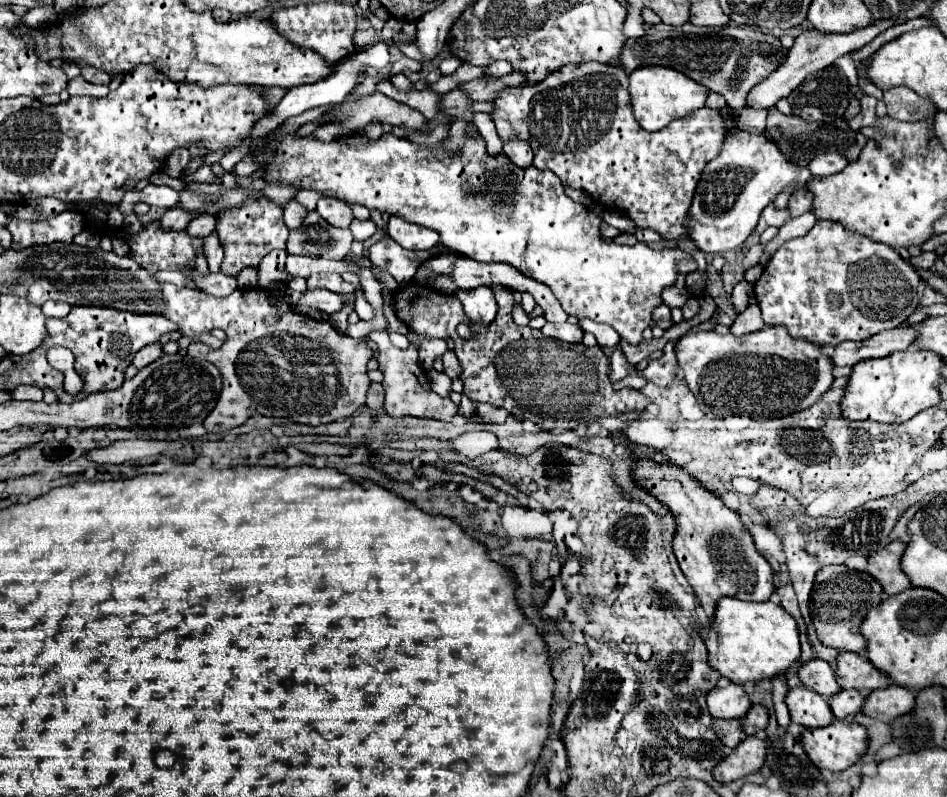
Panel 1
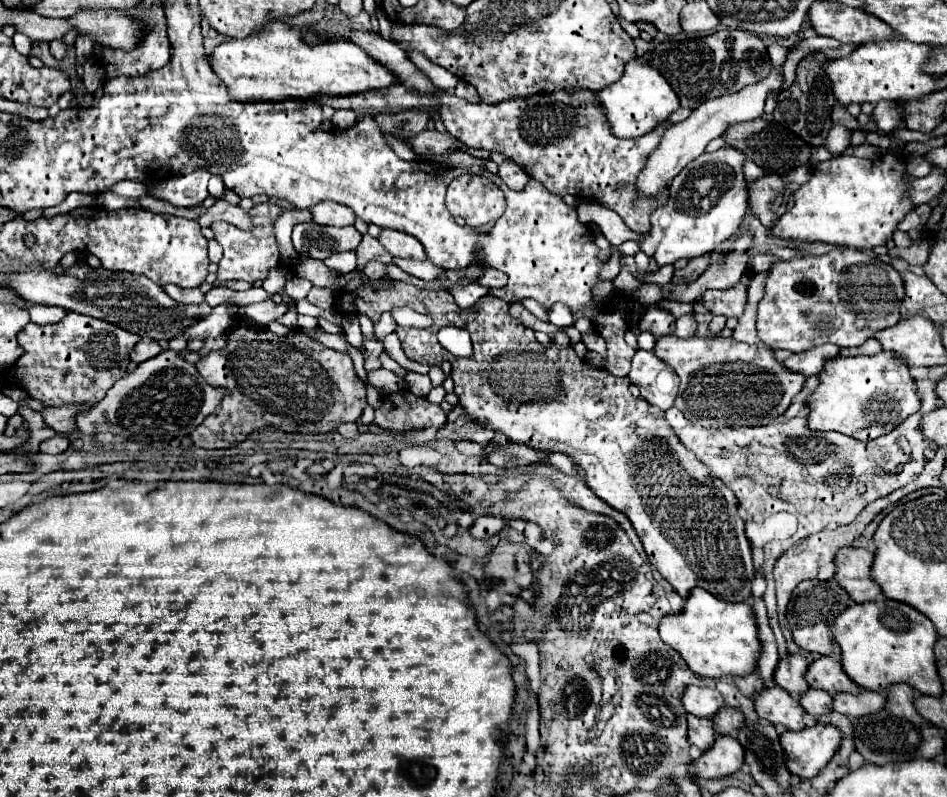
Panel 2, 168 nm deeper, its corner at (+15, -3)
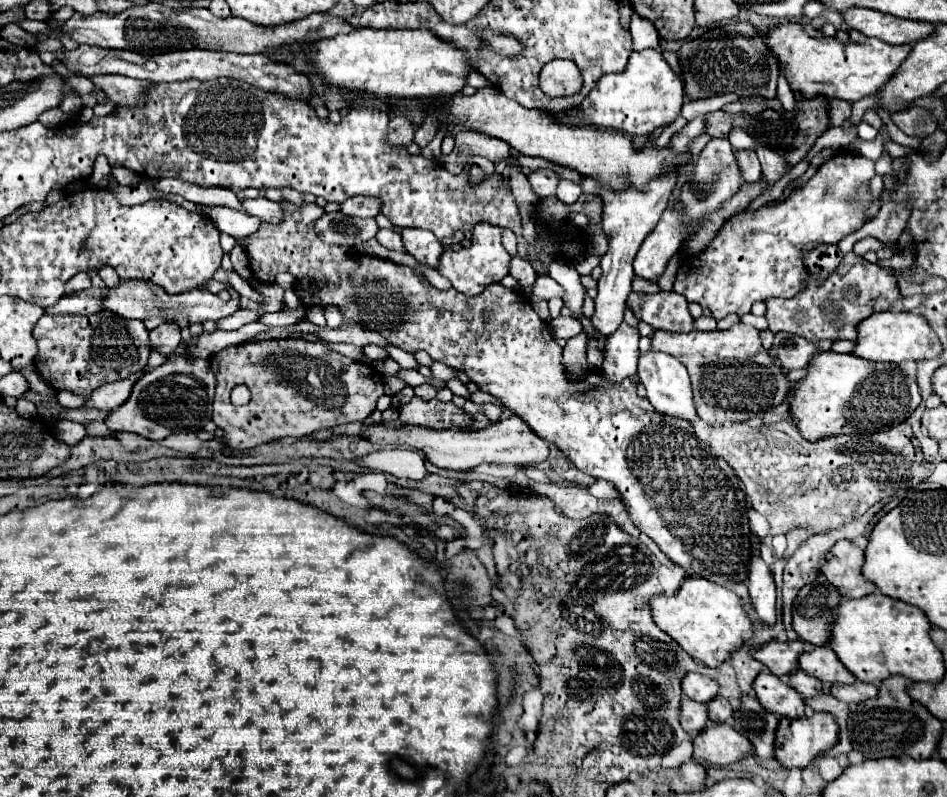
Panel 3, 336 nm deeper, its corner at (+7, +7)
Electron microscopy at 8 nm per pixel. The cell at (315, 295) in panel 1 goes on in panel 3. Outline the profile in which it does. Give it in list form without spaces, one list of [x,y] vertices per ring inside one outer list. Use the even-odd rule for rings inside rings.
[[[119,282],[119,288],[107,290],[109,296],[103,300],[105,308],[123,316],[123,318],[139,318],[143,320],[147,330],[157,328],[163,322],[177,322],[181,328],[193,324],[193,322],[205,322],[205,320],[221,320],[225,316],[231,316],[235,310],[239,310],[239,300],[223,302],[217,294],[211,294],[207,288],[193,288],[189,292],[179,294],[167,294],[161,290],[161,286],[155,286],[153,282]]]

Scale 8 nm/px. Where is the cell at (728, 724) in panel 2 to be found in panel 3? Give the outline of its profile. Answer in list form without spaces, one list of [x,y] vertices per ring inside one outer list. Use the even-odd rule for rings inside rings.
[[[717,696],[717,698],[713,698],[709,704],[707,704],[707,712],[709,712],[709,720],[713,720],[713,722],[729,722],[731,720],[731,716],[733,716],[733,708],[731,708],[731,704],[725,700],[725,698],[721,698],[721,696]]]

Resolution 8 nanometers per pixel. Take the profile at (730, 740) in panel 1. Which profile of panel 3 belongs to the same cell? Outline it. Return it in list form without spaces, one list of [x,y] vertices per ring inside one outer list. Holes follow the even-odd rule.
[[[683,698],[681,700],[681,726],[687,734],[691,736],[697,736],[707,724],[709,724],[709,718],[707,718],[707,706],[705,704],[699,704],[699,702],[693,702],[689,698]]]

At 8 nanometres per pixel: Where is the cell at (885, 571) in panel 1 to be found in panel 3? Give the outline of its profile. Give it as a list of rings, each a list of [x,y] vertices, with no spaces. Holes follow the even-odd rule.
[[[839,540],[831,550],[829,558],[821,566],[821,574],[825,580],[839,590],[845,598],[863,598],[867,594],[873,594],[877,588],[867,582],[861,574],[863,566],[863,550],[853,546],[849,540]]]

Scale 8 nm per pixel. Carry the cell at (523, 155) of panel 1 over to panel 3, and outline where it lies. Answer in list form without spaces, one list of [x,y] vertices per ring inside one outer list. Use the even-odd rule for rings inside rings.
[[[535,170],[533,174],[529,174],[529,182],[531,182],[531,188],[535,194],[539,194],[541,198],[547,198],[547,196],[555,196],[555,190],[557,190],[557,184],[559,184],[561,176],[555,172],[555,170]]]

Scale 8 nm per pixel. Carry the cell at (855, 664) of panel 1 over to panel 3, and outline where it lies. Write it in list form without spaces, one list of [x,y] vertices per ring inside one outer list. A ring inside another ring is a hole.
[[[829,646],[813,648],[811,652],[803,652],[799,656],[799,666],[807,674],[815,676],[827,684],[855,684],[855,676],[841,664],[837,654]]]

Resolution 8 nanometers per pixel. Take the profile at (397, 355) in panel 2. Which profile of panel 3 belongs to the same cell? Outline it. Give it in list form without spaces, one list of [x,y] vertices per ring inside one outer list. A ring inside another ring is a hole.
[[[433,362],[431,372],[433,372],[433,376],[439,378],[439,380],[451,380],[451,378],[457,378],[457,370],[453,370],[453,368],[449,368],[449,366],[441,364],[441,362]]]

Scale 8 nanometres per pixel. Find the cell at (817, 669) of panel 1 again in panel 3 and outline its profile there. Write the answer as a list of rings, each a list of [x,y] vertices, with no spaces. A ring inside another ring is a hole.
[[[771,640],[759,648],[751,648],[749,654],[759,660],[763,666],[767,666],[775,676],[785,678],[787,674],[791,674],[797,668],[797,660],[803,654],[803,642],[795,640],[795,642],[777,642]]]

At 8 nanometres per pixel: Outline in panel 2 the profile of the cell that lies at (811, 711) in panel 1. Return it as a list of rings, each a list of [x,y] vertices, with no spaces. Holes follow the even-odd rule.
[[[779,686],[763,688],[755,698],[755,710],[759,718],[769,720],[771,724],[781,724],[787,730],[803,730],[805,722],[805,710],[799,706],[799,700],[795,700],[789,692],[785,692]]]

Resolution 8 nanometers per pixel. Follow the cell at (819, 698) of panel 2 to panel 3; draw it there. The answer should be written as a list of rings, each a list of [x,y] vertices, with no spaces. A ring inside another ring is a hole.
[[[797,668],[795,672],[791,672],[785,682],[795,688],[803,698],[813,698],[817,694],[821,694],[821,682],[809,674],[805,674],[801,668]]]

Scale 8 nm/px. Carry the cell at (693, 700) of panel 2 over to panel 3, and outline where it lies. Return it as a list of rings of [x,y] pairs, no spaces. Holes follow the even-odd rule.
[[[689,672],[683,682],[681,682],[681,690],[687,698],[691,700],[697,700],[697,702],[711,702],[715,696],[717,696],[717,690],[719,690],[719,684],[707,676],[701,676],[701,674],[695,674],[695,672]]]

